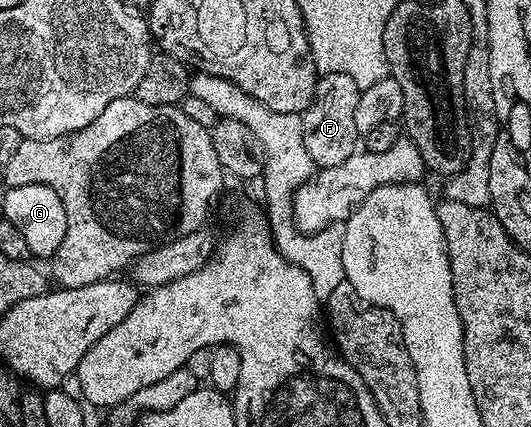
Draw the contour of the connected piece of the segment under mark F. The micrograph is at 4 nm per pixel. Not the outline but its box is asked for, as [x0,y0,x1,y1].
[298,73,361,168]

